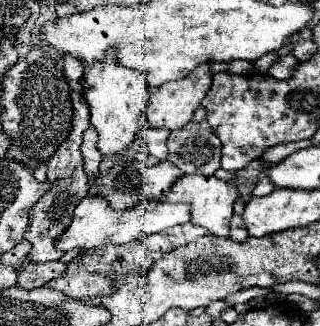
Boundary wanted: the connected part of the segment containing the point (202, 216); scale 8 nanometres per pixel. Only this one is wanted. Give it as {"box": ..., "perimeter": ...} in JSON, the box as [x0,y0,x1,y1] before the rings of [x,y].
{"box":[167,175,235,237],"perimeter":[[[183,175],[179,183],[171,189],[167,195],[167,203],[185,203],[191,207],[191,223],[207,229],[215,237],[229,237],[229,221],[233,217],[233,205],[235,205],[235,187],[227,187],[225,181],[217,177],[205,177],[205,175]]]}

